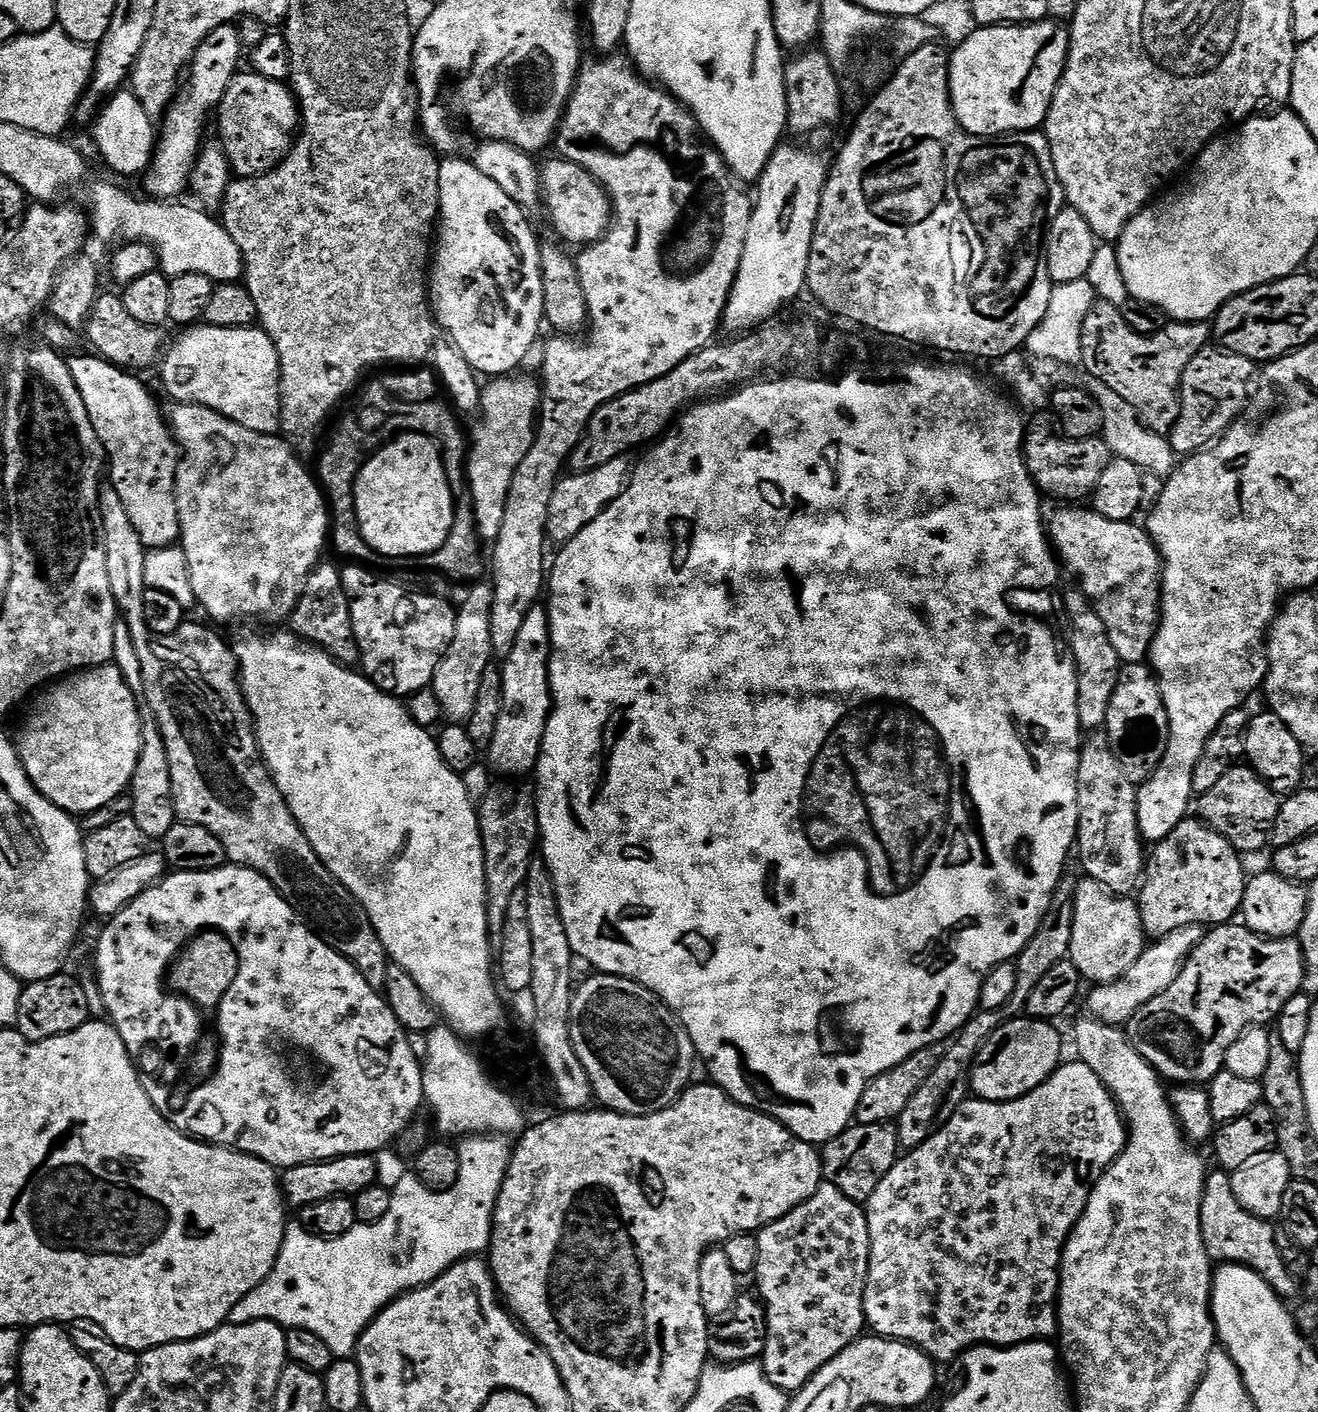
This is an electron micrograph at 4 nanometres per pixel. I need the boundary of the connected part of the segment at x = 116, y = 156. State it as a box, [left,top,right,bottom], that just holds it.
[94,90,158,177]

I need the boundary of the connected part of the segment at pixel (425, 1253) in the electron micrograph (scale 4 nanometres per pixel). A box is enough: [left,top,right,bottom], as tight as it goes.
[227,1134,514,1358]

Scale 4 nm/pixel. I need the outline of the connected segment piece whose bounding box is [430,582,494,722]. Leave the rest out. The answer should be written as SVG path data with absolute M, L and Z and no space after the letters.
M476 582L471 585L464 605L459 605L456 614L456 636L440 665L430 685L434 698L452 722L467 721L467 716L476 708L476 699L480 696L480 683L484 680L484 671L488 668L488 659L493 659L494 653L490 642L490 610L492 609L492 585L488 582Z

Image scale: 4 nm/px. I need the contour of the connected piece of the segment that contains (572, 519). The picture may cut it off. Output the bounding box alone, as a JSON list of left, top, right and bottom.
[550,458,630,546]

